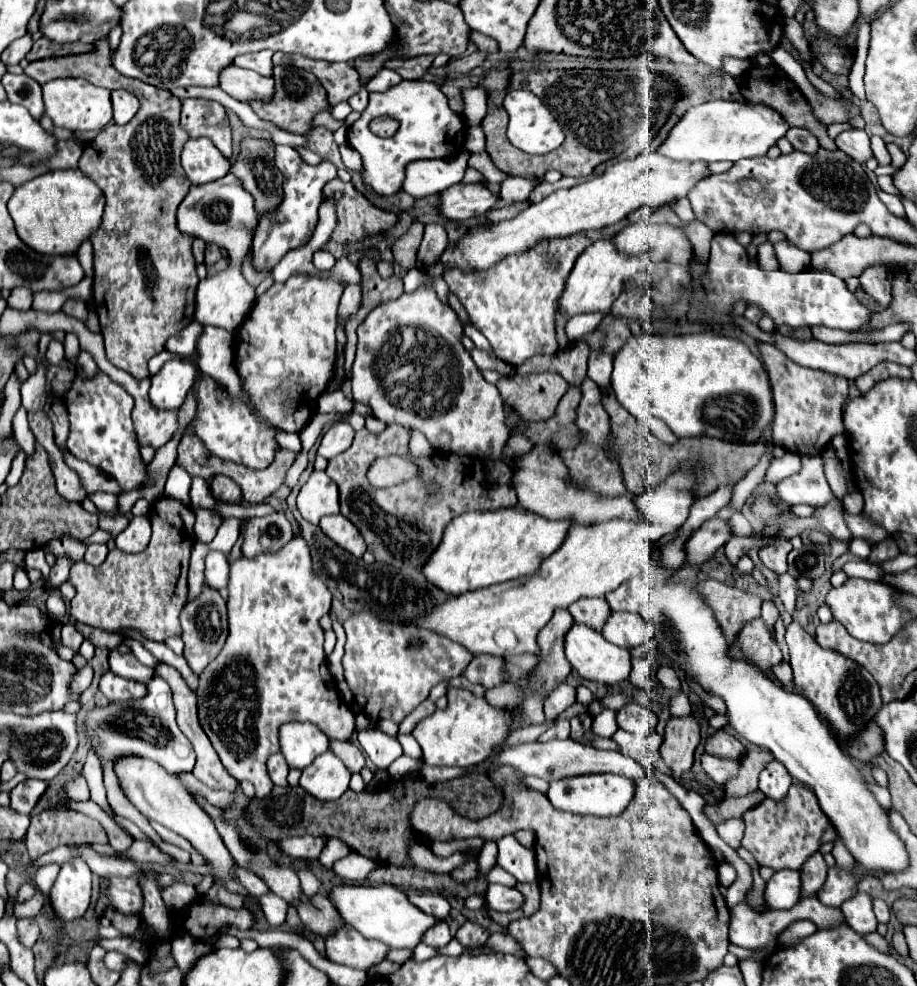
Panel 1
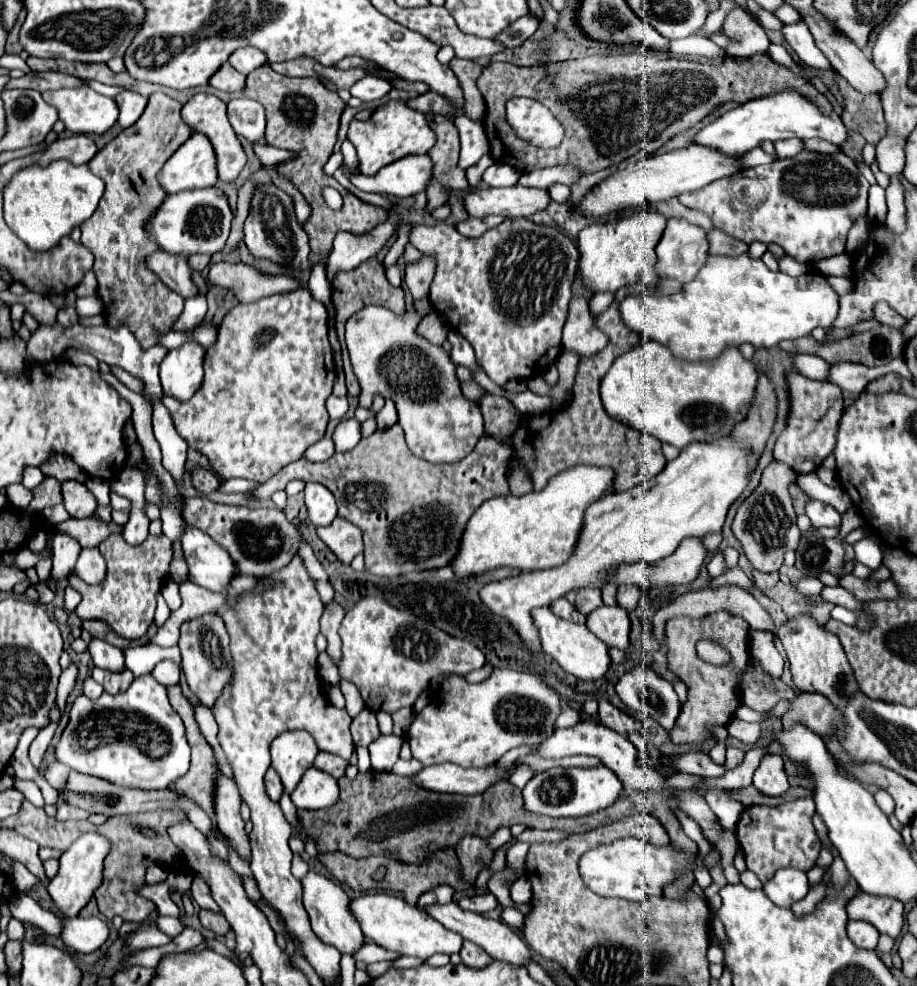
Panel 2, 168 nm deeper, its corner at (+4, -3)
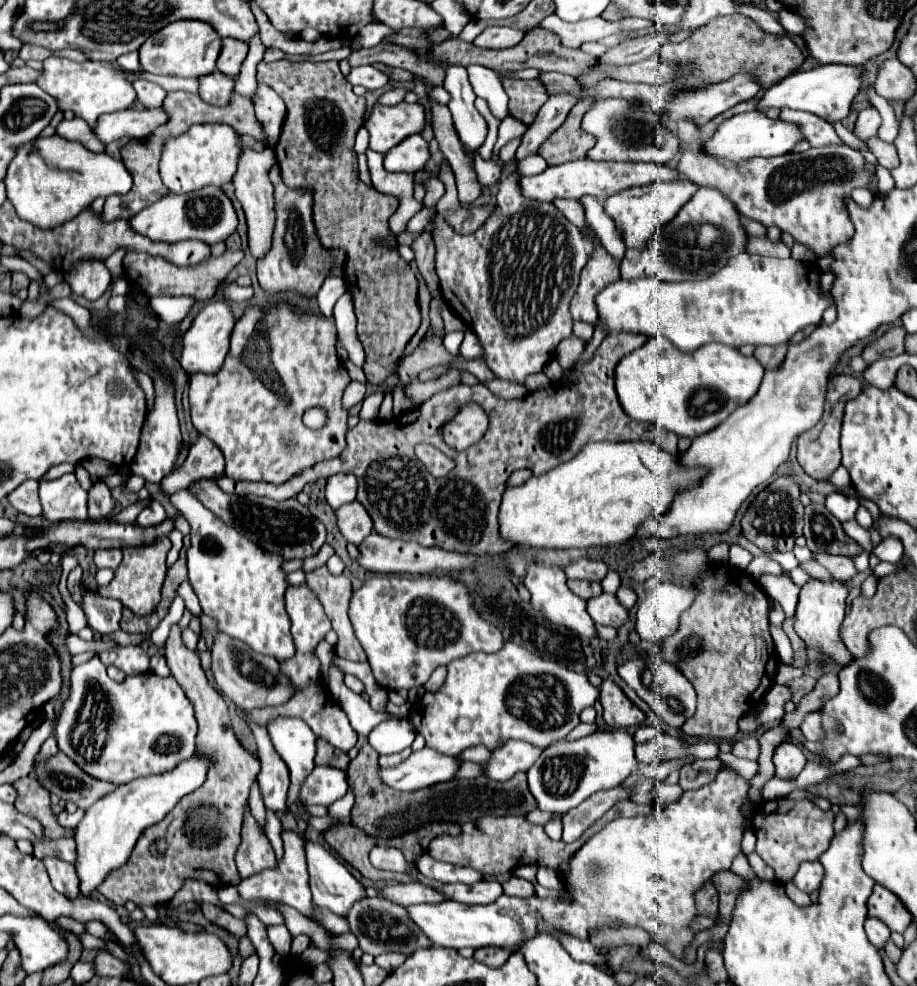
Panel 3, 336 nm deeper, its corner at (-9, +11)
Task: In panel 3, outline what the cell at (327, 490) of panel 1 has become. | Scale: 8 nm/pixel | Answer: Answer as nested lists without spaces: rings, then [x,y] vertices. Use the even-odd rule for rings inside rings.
[[[336,473],[326,481],[326,501],[332,509],[356,499],[356,477],[352,473]]]

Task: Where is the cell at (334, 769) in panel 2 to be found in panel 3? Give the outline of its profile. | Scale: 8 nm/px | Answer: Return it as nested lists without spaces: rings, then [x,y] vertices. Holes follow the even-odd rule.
[[[324,739],[316,741],[316,765],[330,765],[336,769],[346,769],[350,763],[350,757],[340,751],[340,749],[332,749],[332,745],[328,745]]]

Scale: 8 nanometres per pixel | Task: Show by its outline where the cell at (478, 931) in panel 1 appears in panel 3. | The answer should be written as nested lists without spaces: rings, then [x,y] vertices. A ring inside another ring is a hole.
[[[484,947],[484,949],[476,949],[474,951],[474,959],[488,965],[488,967],[500,967],[504,965],[504,961],[510,957],[508,949],[492,949],[492,947]]]

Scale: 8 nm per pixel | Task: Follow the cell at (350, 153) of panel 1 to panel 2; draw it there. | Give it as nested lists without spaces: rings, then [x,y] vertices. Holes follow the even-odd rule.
[[[407,155],[397,161],[385,165],[379,175],[357,173],[351,177],[351,183],[361,191],[387,193],[399,199],[425,191],[431,179],[431,159],[427,155]]]

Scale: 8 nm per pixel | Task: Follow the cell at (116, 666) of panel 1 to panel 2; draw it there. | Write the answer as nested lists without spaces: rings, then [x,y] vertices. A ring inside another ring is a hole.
[[[93,637],[89,641],[89,653],[93,657],[95,667],[103,667],[103,669],[109,669],[109,671],[123,671],[125,669],[123,651],[113,647],[113,645],[109,645],[103,639]]]

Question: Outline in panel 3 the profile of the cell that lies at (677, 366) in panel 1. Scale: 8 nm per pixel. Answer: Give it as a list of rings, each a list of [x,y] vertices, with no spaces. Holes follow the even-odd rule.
[[[652,337],[640,349],[620,359],[616,367],[616,393],[628,417],[644,423],[656,423],[676,433],[678,437],[694,439],[702,433],[708,433],[722,421],[726,421],[736,407],[748,403],[756,395],[762,375],[764,375],[764,367],[754,355],[746,357],[738,349],[732,349],[728,345],[708,343],[694,353],[680,353],[668,339]]]

